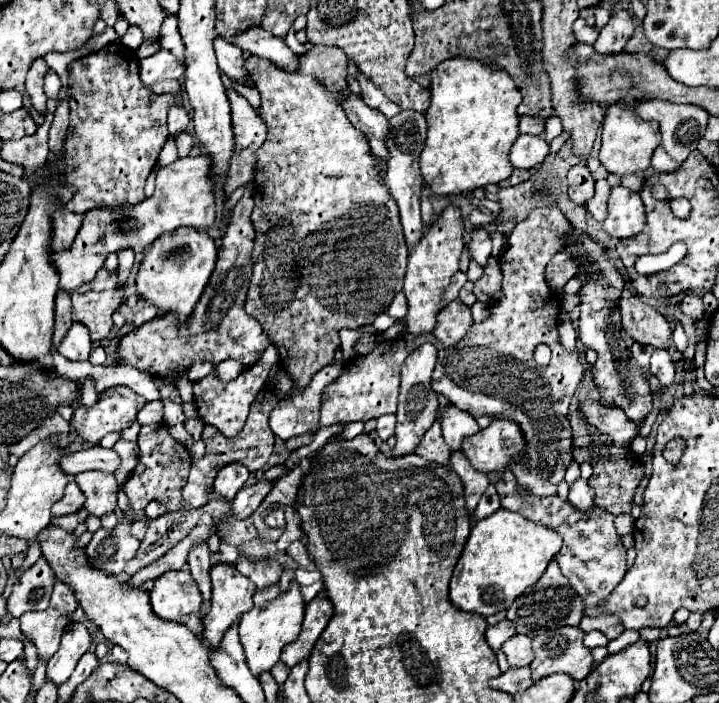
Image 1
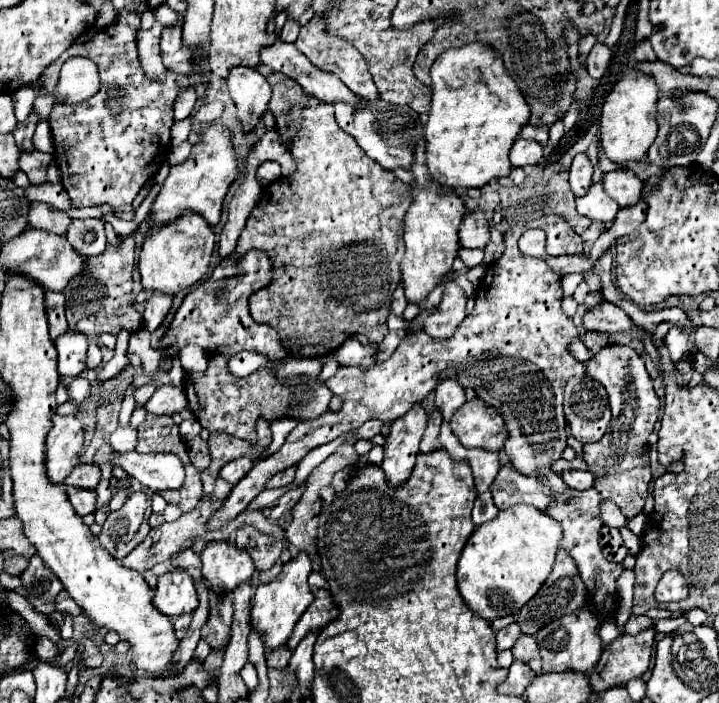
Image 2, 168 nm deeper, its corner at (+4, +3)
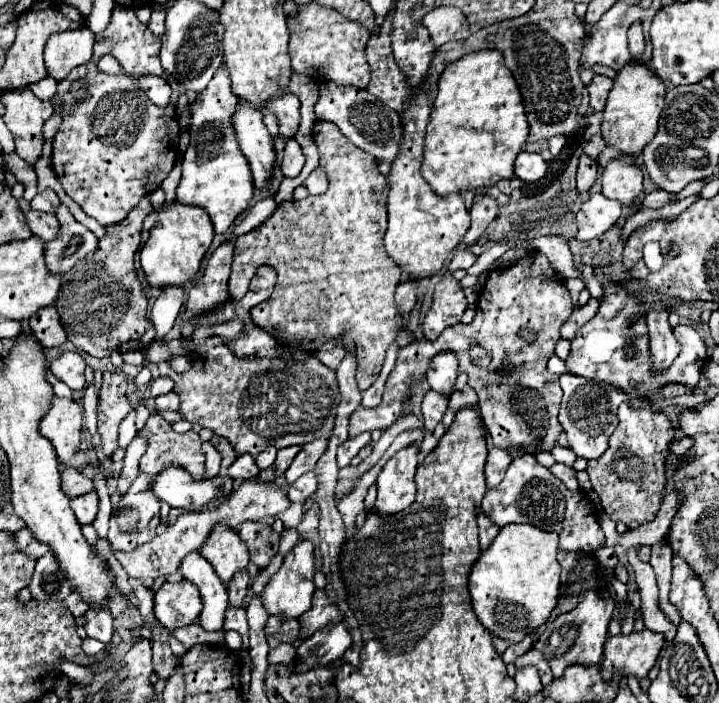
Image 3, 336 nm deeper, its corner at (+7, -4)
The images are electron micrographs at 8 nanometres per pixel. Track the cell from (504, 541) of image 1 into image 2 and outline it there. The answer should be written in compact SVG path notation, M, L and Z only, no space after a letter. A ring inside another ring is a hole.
M514 505L500 511L492 521L478 525L462 549L456 571L458 591L464 603L484 619L520 611L546 581L560 539L560 523L532 505Z

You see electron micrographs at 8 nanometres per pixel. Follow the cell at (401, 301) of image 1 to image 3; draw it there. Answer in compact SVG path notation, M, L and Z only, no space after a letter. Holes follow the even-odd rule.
M405 280L397 286L397 292L395 292L395 300L397 300L397 306L399 306L399 312L401 314L409 314L411 308L415 306L417 302L417 282L415 280Z

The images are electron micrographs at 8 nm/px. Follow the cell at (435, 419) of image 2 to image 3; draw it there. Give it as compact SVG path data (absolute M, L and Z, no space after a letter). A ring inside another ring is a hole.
M429 390L425 394L421 408L423 408L423 422L425 422L427 432L433 432L437 422L441 422L445 408L447 408L447 400L449 400L447 394L439 394L439 392L433 392L433 390Z

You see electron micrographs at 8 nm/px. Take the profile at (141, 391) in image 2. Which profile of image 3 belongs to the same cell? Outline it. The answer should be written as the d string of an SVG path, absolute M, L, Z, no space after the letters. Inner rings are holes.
M157 378L155 382L151 382L151 396L161 396L161 394L167 394L175 388L175 382L171 378Z

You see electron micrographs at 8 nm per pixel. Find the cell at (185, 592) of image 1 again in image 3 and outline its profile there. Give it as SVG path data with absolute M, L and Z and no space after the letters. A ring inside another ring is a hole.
M165 582L155 594L155 618L167 630L189 626L203 610L203 602L195 584Z

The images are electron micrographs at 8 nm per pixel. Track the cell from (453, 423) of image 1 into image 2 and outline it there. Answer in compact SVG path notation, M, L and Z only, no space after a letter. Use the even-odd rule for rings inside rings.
M454 379L442 381L442 383L436 387L434 395L436 395L436 399L434 399L436 409L442 413L442 417L444 417L446 423L448 423L448 421L452 419L452 415L454 415L456 411L460 411L460 409L464 407L464 403L466 403L464 389L462 389L462 385L458 385Z

